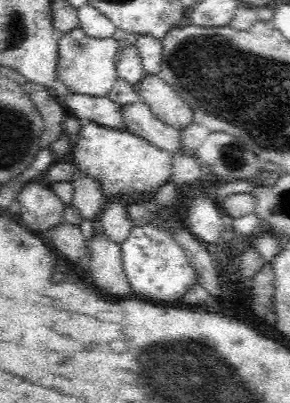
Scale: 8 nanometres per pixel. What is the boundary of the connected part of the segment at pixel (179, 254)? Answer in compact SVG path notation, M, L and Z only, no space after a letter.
M150 223L142 226L134 226L127 238L121 244L121 251L123 256L123 268L126 272L129 284L131 284L131 291L143 299L151 299L157 303L173 303L175 299L183 297L185 292L198 281L197 273L193 264L187 259L185 250L176 242L175 237L170 231L155 227Z

